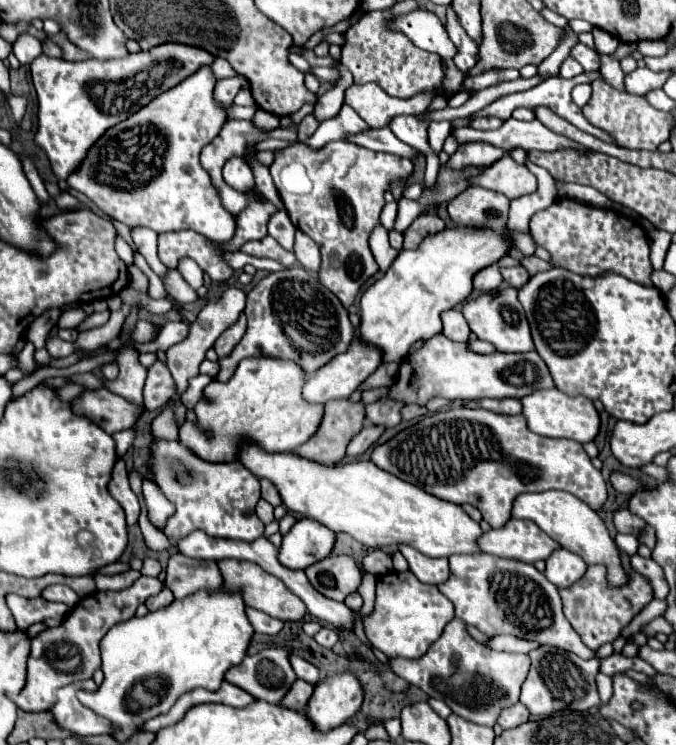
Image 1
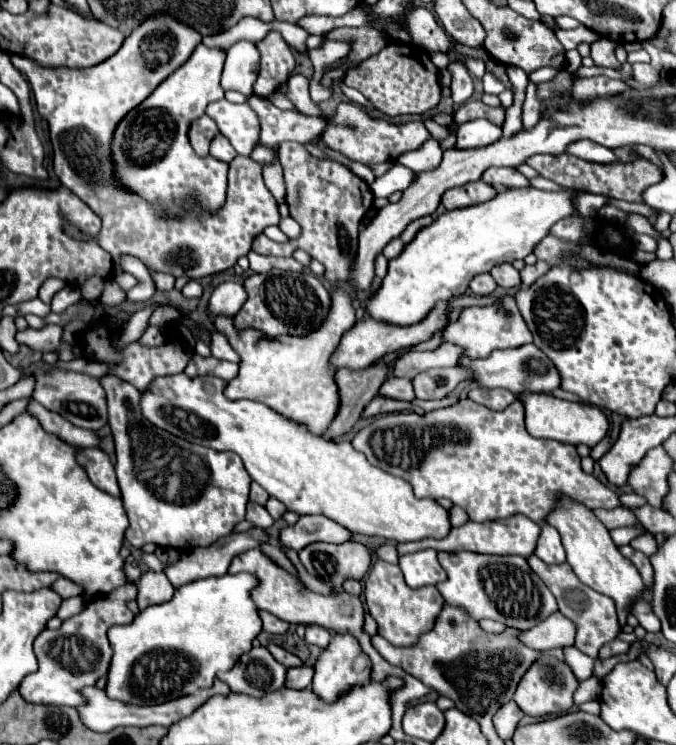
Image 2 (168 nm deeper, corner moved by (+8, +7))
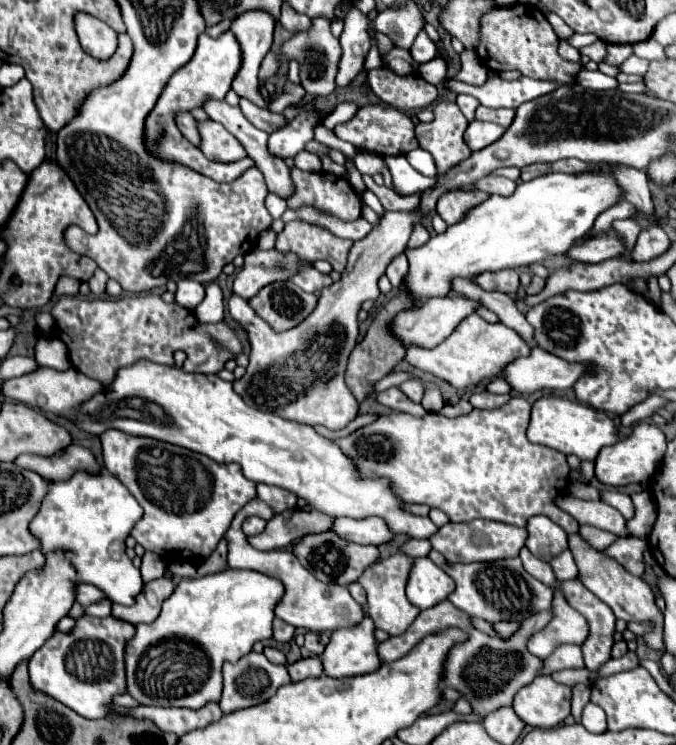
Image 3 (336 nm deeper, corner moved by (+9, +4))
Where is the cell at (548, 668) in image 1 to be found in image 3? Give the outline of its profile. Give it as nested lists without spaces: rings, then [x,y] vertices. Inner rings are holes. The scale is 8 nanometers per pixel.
[[[537,675],[533,683],[517,691],[513,709],[531,727],[549,729],[565,721],[571,711],[571,691],[553,681],[551,675]]]

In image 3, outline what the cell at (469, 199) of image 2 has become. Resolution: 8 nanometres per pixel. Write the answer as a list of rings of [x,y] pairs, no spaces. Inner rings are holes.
[[[479,189],[449,191],[449,193],[445,193],[445,195],[439,197],[439,201],[437,201],[437,213],[447,221],[447,225],[453,225],[453,223],[461,221],[461,217],[465,215],[465,211],[469,211],[471,207],[477,207],[487,197],[489,195],[485,191],[479,191]]]

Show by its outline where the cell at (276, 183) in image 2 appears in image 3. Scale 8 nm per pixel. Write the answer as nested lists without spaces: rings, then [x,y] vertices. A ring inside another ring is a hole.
[[[269,193],[269,195],[267,195],[267,209],[269,209],[269,213],[271,213],[275,219],[279,219],[279,217],[283,215],[283,211],[287,209],[287,203],[285,203],[285,199],[279,197],[277,193]]]

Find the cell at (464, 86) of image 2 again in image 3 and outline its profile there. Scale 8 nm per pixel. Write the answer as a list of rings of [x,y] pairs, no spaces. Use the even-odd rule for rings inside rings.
[[[457,95],[457,105],[463,111],[463,115],[473,121],[473,111],[479,107],[479,101],[473,95]]]

